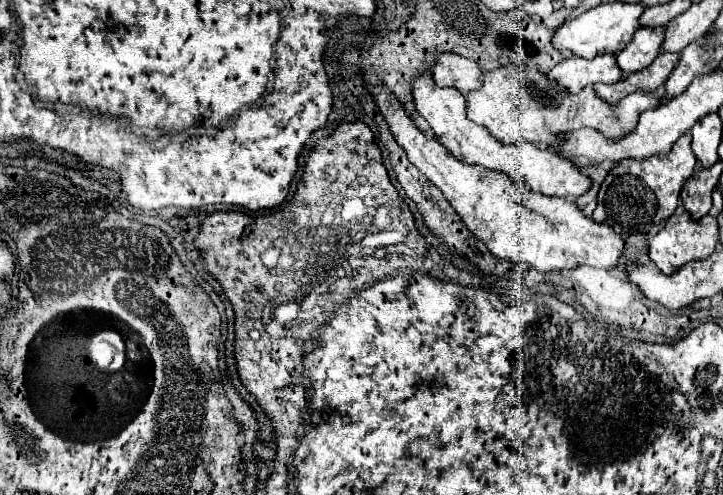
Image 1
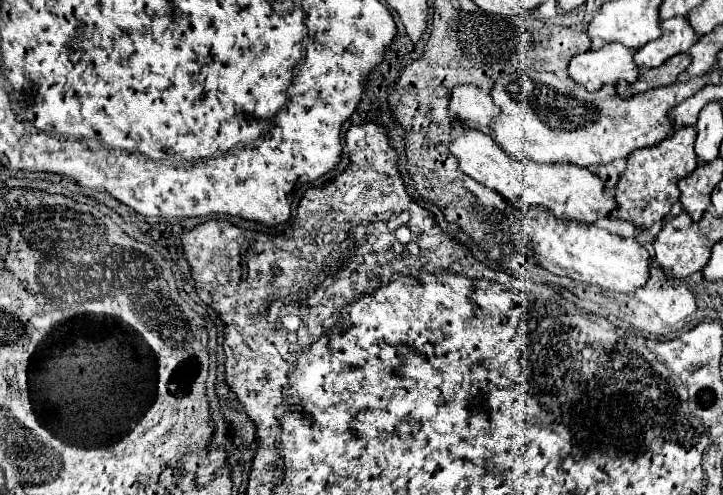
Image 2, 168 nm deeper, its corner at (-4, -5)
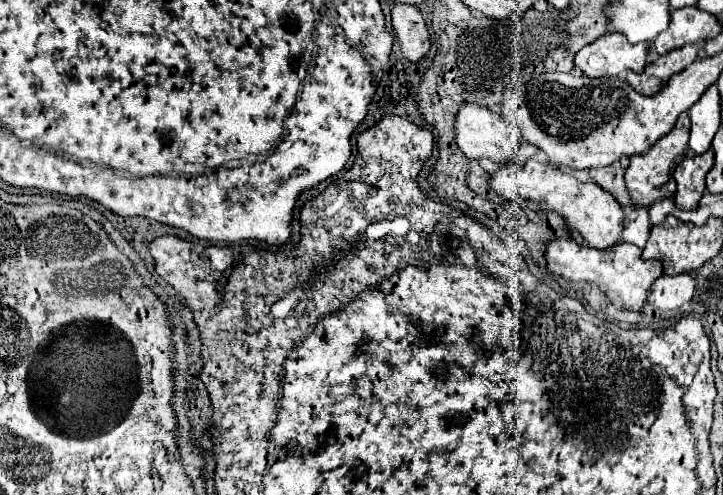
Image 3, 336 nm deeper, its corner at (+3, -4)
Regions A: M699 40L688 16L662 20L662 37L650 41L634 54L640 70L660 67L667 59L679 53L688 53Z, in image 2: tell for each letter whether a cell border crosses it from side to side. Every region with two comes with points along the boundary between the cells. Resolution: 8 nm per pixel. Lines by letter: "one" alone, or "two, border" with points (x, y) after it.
A: one

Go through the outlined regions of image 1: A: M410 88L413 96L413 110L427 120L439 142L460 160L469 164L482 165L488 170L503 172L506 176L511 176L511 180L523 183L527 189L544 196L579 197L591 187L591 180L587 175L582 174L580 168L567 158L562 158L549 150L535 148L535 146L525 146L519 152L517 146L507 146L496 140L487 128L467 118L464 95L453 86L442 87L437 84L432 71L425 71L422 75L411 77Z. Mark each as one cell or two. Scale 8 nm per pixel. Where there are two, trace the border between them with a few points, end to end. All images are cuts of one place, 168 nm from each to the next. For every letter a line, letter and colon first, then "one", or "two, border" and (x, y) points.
A: one

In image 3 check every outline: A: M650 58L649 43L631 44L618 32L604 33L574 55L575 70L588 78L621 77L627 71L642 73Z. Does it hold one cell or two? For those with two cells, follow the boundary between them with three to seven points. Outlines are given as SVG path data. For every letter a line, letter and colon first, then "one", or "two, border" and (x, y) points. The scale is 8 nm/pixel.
A: one

